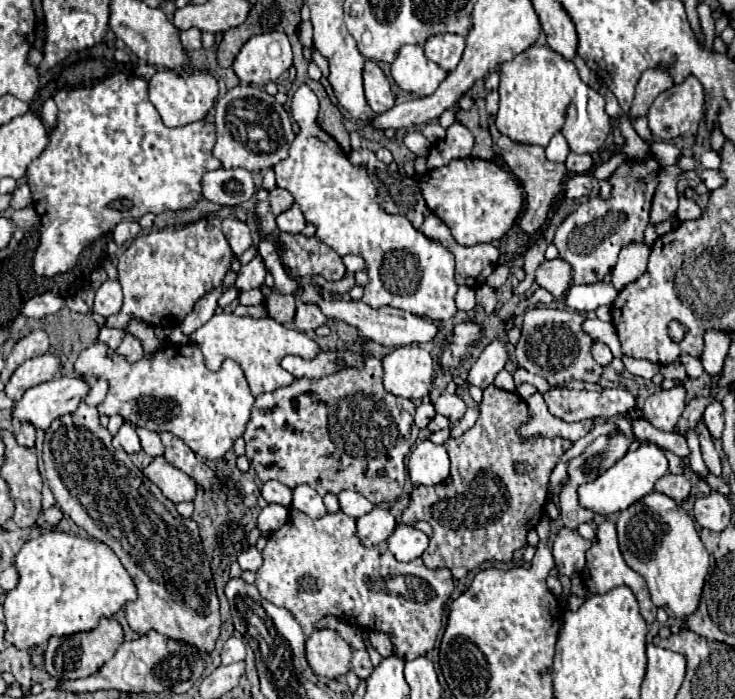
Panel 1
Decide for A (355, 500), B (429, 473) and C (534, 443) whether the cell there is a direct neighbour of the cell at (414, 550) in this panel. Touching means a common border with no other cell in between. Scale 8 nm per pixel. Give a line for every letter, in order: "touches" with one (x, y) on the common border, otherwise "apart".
A: apart
B: apart
C: touches (426, 548)

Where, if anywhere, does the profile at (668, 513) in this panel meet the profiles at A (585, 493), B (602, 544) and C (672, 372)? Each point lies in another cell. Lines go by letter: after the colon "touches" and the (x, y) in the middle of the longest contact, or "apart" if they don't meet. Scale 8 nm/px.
A: touches (636, 500)
B: touches (633, 568)
C: apart

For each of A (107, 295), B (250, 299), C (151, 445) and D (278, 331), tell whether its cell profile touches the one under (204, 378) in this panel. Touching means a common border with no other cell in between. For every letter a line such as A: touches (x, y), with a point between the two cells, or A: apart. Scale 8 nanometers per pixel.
A: apart
B: apart
C: touches (147, 428)
D: touches (221, 367)

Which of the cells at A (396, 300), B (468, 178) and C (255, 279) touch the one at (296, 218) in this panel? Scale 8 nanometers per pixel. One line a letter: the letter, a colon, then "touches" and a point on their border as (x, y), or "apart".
A: touches (301, 212)
B: apart
C: apart

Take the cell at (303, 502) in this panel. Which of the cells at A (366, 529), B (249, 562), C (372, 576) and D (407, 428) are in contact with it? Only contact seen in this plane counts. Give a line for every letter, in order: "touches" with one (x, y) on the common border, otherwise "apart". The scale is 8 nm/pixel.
A: apart
B: apart
C: touches (308, 515)
D: touches (309, 486)

